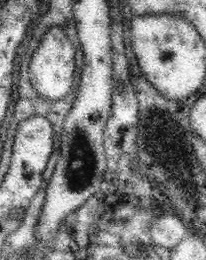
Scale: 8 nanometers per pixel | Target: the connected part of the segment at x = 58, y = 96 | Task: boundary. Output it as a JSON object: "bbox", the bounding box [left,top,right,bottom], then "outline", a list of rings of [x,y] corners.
{"bbox":[28,26,75,102],"outline":[[[51,26],[47,30],[47,34],[43,36],[37,52],[31,58],[28,70],[32,86],[39,96],[55,102],[63,100],[69,94],[75,82],[75,48],[71,46],[69,38],[63,34],[61,28]]]}

